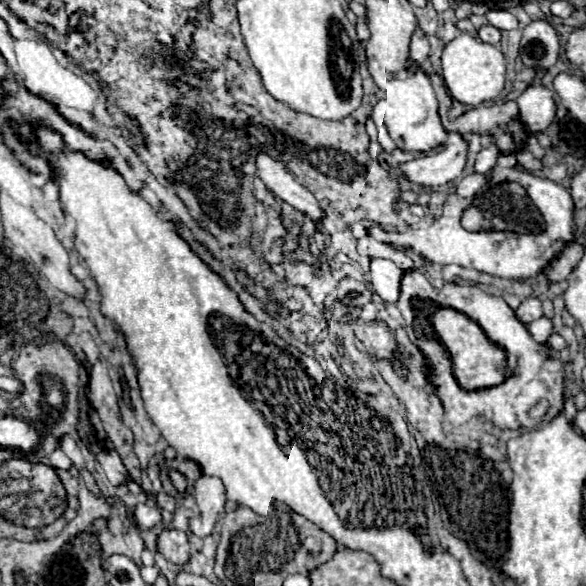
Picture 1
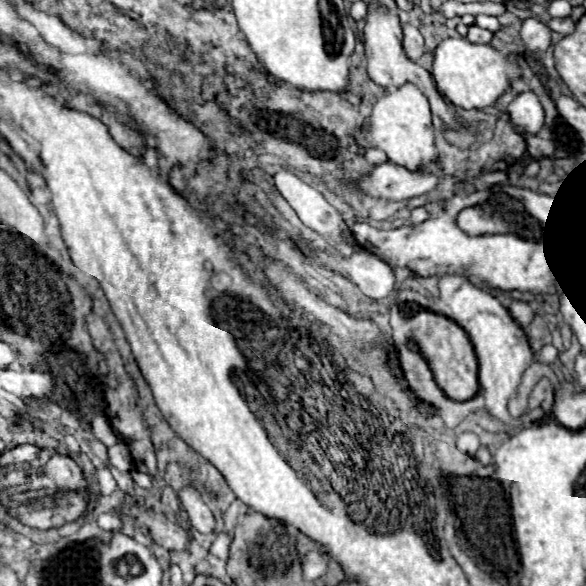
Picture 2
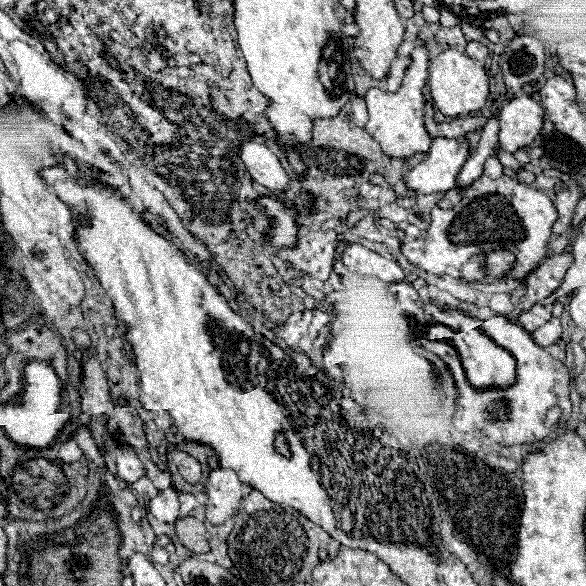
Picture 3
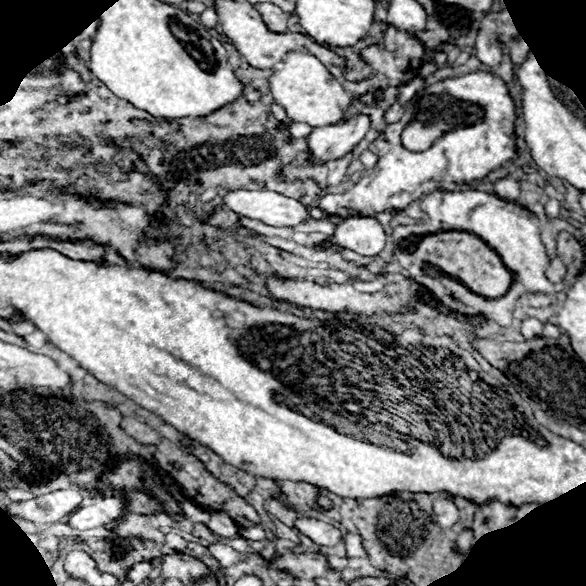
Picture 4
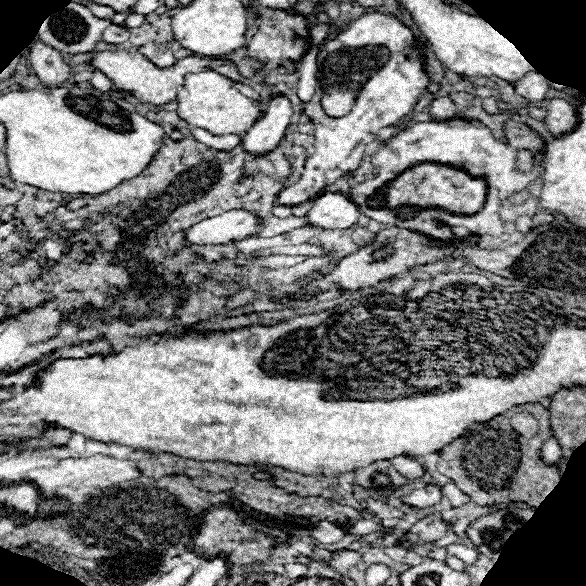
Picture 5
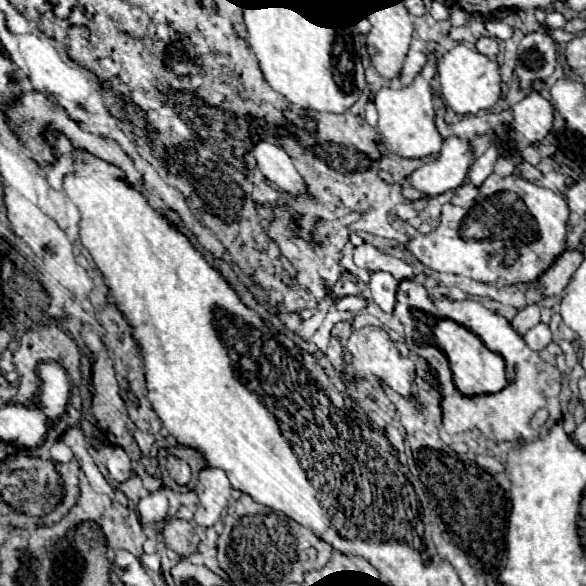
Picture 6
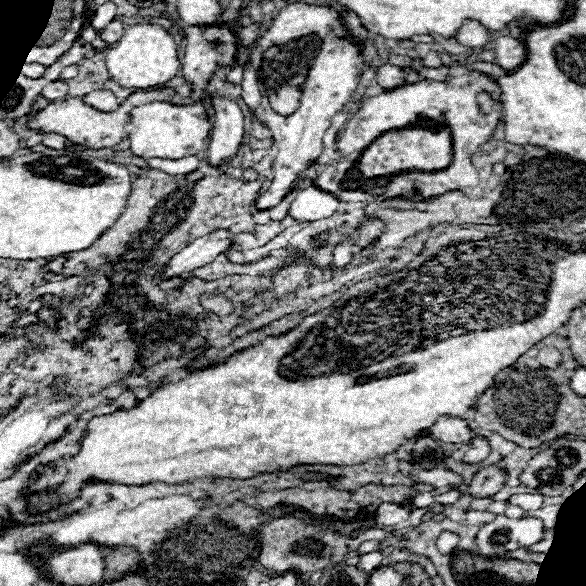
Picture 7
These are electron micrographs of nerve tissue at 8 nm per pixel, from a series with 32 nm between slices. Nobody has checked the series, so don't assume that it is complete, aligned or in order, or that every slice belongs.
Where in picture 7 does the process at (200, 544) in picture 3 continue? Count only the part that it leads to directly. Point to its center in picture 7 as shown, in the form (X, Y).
(487, 481)

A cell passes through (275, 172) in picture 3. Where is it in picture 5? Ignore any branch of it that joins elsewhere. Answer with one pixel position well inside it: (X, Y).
(233, 224)

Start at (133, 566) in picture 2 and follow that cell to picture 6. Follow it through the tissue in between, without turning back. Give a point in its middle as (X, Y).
(131, 571)

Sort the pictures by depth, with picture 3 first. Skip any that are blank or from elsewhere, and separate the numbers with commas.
3, 6, 1, 7, 5, 4, 2

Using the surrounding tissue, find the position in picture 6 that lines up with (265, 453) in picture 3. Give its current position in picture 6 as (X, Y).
(255, 455)

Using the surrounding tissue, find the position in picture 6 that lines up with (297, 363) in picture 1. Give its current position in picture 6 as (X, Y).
(299, 354)

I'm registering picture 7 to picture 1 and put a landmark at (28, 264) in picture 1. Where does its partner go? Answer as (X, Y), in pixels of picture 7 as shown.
(177, 532)

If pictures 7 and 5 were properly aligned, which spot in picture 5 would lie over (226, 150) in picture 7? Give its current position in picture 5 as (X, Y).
(266, 138)

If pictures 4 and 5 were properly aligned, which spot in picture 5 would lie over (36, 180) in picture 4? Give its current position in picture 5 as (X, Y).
(12, 300)

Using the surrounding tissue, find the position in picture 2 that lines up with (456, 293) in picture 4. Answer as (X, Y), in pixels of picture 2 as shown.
(423, 375)

